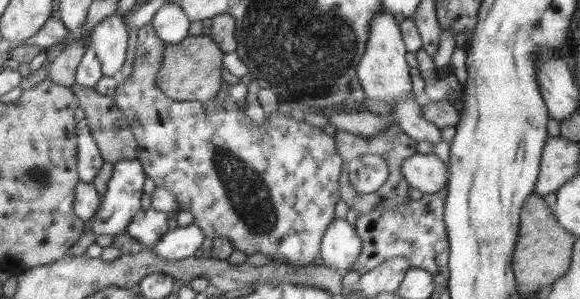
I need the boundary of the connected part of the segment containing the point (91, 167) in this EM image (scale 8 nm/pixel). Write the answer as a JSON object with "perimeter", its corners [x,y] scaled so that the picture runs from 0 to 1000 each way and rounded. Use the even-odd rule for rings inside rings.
{"perimeter":[[[134,405],[133,438],[133,572],[141,609],[159,612],[181,538],[157,452],[157,435],[141,425],[140,405]]]}

